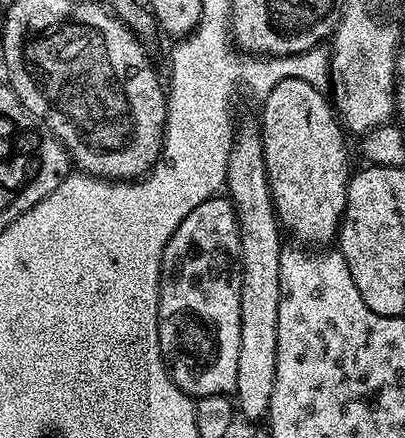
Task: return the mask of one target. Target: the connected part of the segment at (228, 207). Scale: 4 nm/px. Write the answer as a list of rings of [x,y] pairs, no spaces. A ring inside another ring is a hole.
[[[227,197],[201,201],[201,205],[197,205],[197,209],[177,225],[163,250],[157,309],[159,344],[172,381],[195,399],[210,395],[230,396],[237,385],[237,349],[241,349],[240,257],[237,213]]]

